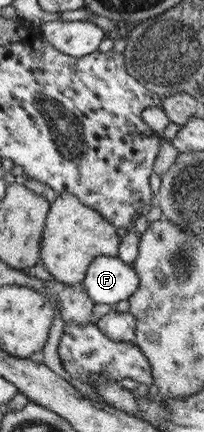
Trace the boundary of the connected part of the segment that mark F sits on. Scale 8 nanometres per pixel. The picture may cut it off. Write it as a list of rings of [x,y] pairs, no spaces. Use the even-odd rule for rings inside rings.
[[[98,256],[89,263],[79,285],[94,304],[113,307],[135,292],[138,276],[132,265],[121,262],[119,257]]]

